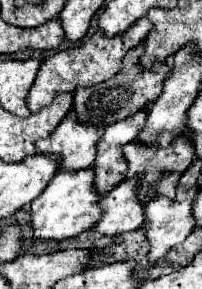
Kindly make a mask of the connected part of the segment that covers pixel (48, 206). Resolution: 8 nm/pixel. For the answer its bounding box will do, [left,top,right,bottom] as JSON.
[30,170,100,240]

